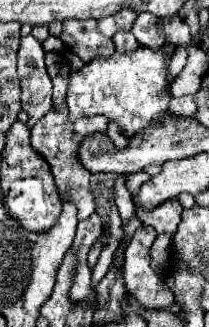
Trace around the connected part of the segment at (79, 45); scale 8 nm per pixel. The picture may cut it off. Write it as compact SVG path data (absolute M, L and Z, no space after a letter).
M67 20L63 22L63 27L64 31L58 38L84 63L90 63L98 55L110 57L114 53L112 39L100 35L96 20Z

